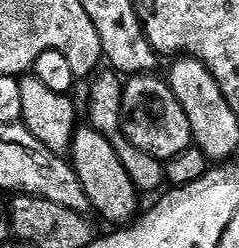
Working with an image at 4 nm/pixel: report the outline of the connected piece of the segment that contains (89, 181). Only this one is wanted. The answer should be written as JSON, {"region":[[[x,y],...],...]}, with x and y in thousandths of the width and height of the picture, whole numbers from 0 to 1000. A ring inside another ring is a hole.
{"region":[[[377,512],[318,516],[314,552],[297,565],[289,605],[289,661],[310,681],[339,754],[372,802],[381,843],[393,855],[414,855],[439,887],[531,899],[586,855],[590,782],[582,766],[540,722],[540,698],[523,690],[523,673],[506,673],[506,641],[456,577],[456,560],[427,552],[402,520]]]}

